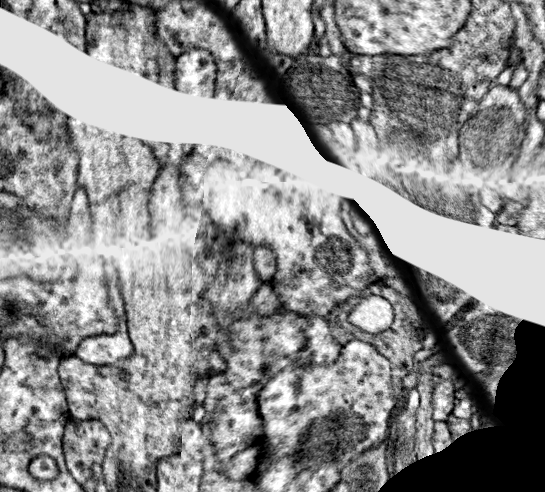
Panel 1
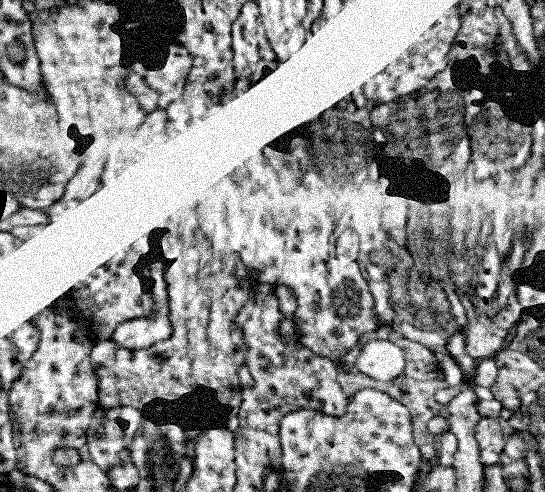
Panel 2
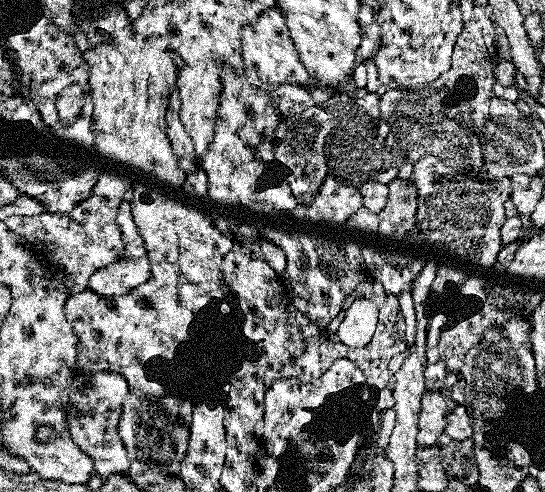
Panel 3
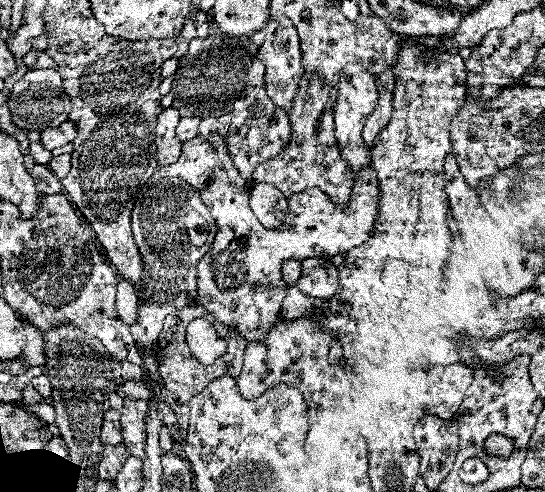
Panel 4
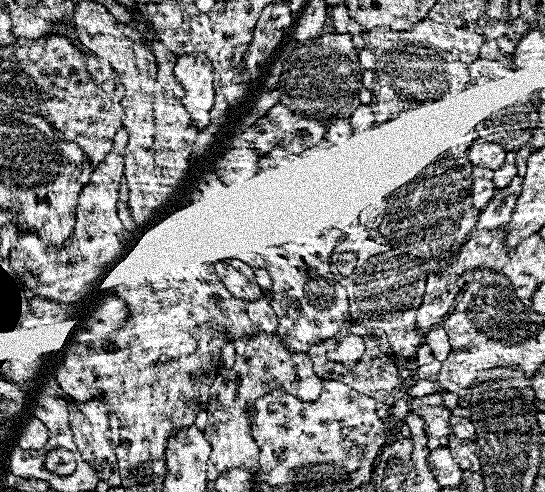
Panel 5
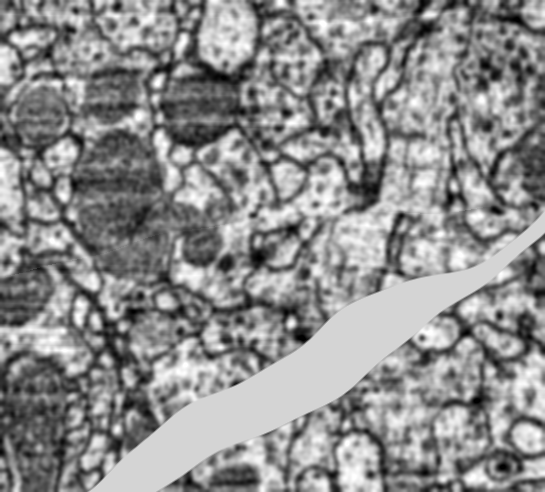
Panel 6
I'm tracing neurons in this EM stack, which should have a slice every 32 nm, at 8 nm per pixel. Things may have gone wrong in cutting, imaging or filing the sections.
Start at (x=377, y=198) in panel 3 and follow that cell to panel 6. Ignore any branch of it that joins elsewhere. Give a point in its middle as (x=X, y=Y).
(x=183, y=155)

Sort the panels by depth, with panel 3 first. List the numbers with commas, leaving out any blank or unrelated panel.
3, 2, 1, 4, 5, 6

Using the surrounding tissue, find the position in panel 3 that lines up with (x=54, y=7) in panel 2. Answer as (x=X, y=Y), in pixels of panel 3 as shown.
(x=108, y=40)

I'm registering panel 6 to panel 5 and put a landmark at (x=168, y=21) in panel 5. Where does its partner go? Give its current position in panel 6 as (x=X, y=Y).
(x=395, y=12)

